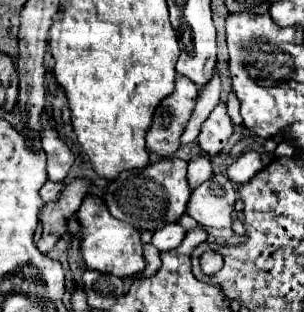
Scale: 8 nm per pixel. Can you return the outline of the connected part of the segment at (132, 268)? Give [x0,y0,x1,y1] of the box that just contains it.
[78,196,146,278]

